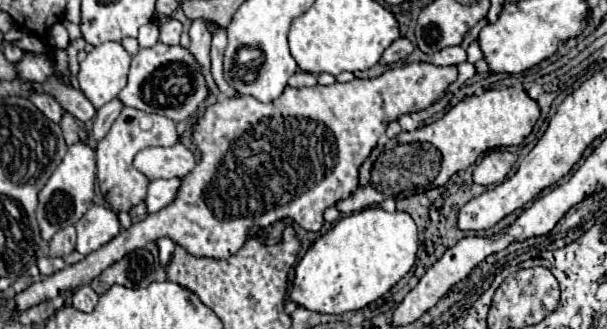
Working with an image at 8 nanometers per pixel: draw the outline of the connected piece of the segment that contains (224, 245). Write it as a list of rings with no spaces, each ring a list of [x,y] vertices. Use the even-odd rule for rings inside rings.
[[[406,63],[386,69],[374,79],[352,79],[350,83],[334,83],[328,87],[286,87],[284,93],[270,103],[260,103],[254,97],[240,95],[216,101],[214,105],[206,107],[192,129],[192,143],[196,145],[200,157],[196,159],[196,167],[182,179],[174,201],[158,213],[150,213],[146,219],[134,223],[128,229],[122,229],[110,243],[92,251],[80,263],[68,265],[18,293],[18,313],[34,303],[56,297],[58,291],[90,283],[96,275],[120,261],[130,251],[146,247],[160,237],[170,237],[194,257],[228,259],[242,249],[250,233],[282,219],[292,219],[306,231],[320,231],[324,225],[324,211],[338,201],[348,199],[358,189],[358,169],[370,157],[388,123],[398,121],[406,113],[416,113],[430,107],[444,93],[444,89],[456,81],[456,77],[458,71],[454,65],[436,67],[430,63]]]

